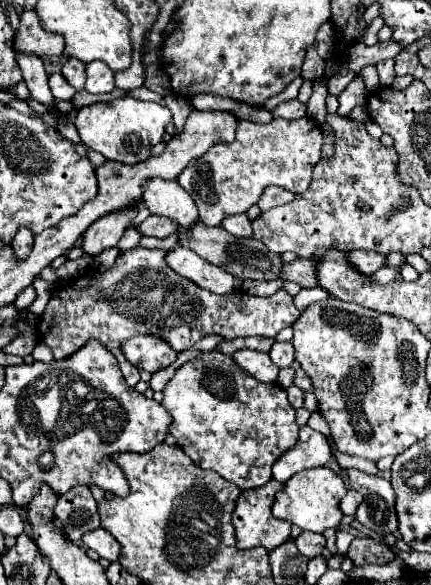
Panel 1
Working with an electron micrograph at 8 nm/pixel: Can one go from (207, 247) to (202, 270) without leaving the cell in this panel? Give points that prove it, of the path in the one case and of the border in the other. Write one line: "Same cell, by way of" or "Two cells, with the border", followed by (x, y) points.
Two cells, with the border (179, 246), (191, 249), (194, 253), (200, 255), (202, 259), (208, 261), (208, 263), (223, 267), (228, 273), (243, 280)

